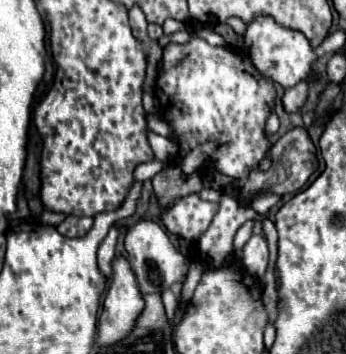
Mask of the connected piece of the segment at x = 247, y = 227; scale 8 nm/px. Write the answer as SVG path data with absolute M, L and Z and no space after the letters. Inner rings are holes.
M246 221L246 223L236 231L236 235L234 235L234 251L240 251L240 249L244 247L244 243L250 239L250 235L252 235L252 225L254 225L254 221Z

